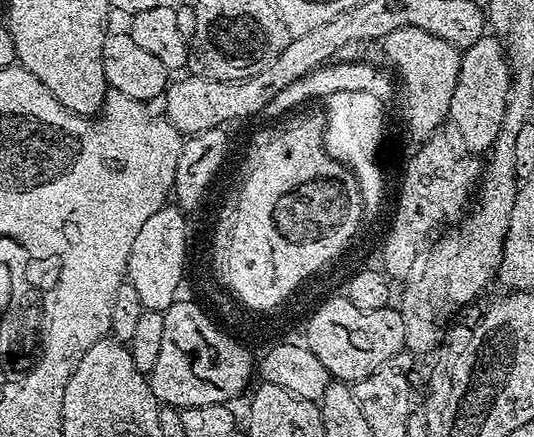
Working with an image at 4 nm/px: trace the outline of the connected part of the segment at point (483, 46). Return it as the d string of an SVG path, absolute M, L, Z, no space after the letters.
M484 34L477 42L464 47L461 54L463 57L457 63L449 120L455 123L455 132L463 139L464 149L475 154L486 153L503 126L511 67L507 65L503 45L491 34Z

